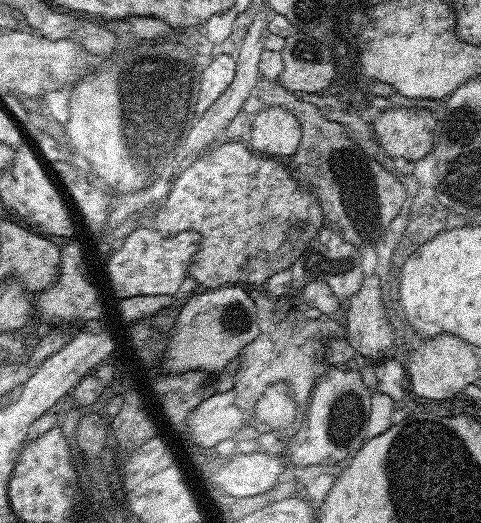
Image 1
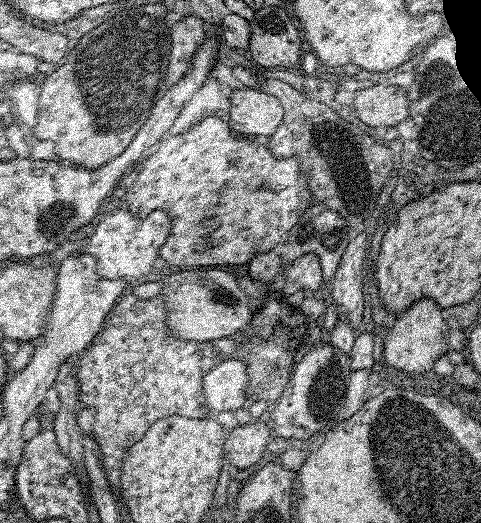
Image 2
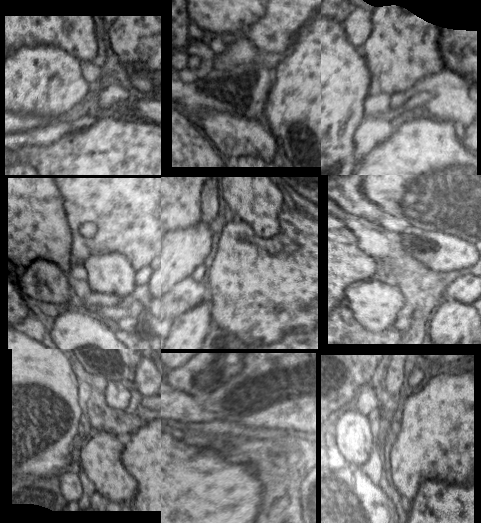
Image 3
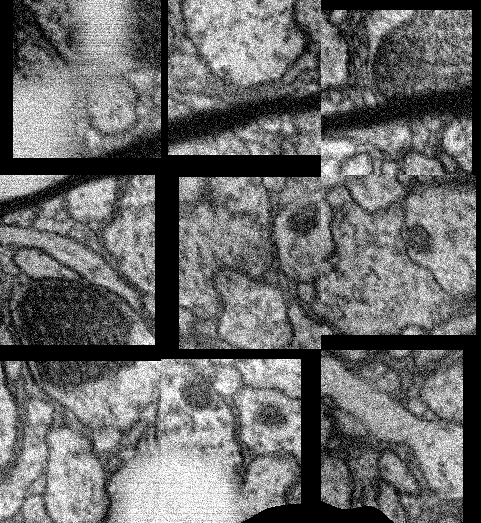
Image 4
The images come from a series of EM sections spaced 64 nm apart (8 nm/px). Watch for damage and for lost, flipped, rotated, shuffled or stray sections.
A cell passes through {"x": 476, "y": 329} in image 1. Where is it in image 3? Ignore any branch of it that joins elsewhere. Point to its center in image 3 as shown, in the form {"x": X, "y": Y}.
{"x": 170, "y": 503}

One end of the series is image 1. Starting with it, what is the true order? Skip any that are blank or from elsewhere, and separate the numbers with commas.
1, 4, 2, 3

